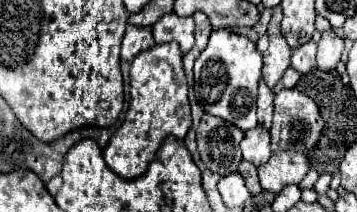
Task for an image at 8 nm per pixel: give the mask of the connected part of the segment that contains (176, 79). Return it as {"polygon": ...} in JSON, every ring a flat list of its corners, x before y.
{"polygon":[[175,42,155,44,147,52,139,52,131,62,131,100,119,130,109,138,103,150,105,164,121,178,143,176,149,162,153,160,157,148,167,136,183,140,191,128,191,108,187,100,187,82,181,64,181,48]]}

